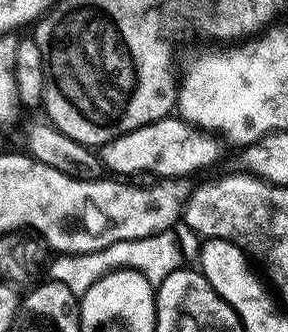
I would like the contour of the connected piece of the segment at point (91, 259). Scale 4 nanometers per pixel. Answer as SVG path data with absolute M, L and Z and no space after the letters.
M171 230L154 232L151 236L137 238L129 242L113 242L113 246L105 246L105 250L97 250L89 254L81 254L80 256L56 255L49 264L50 279L69 286L69 290L77 298L83 297L85 290L89 290L89 286L93 286L93 282L97 282L105 274L116 272L119 268L137 270L152 286L158 286L184 263L183 248L179 245L175 234Z

